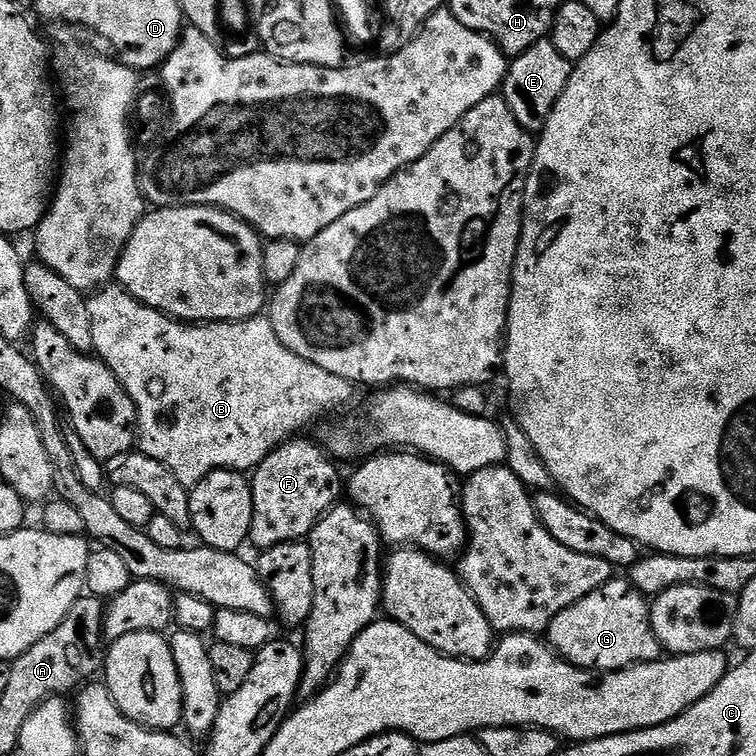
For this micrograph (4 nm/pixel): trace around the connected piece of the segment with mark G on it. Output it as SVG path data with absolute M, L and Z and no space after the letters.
M613 578L594 594L586 594L574 606L566 606L550 623L547 643L557 657L576 668L617 672L631 664L649 664L662 656L660 639L652 629L649 601L626 578Z

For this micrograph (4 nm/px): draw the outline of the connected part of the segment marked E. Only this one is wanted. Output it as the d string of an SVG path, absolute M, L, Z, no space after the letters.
M551 39L540 40L530 50L515 57L502 85L502 95L518 122L527 132L538 134L546 126L554 105L561 97L572 73L573 63L562 57Z

